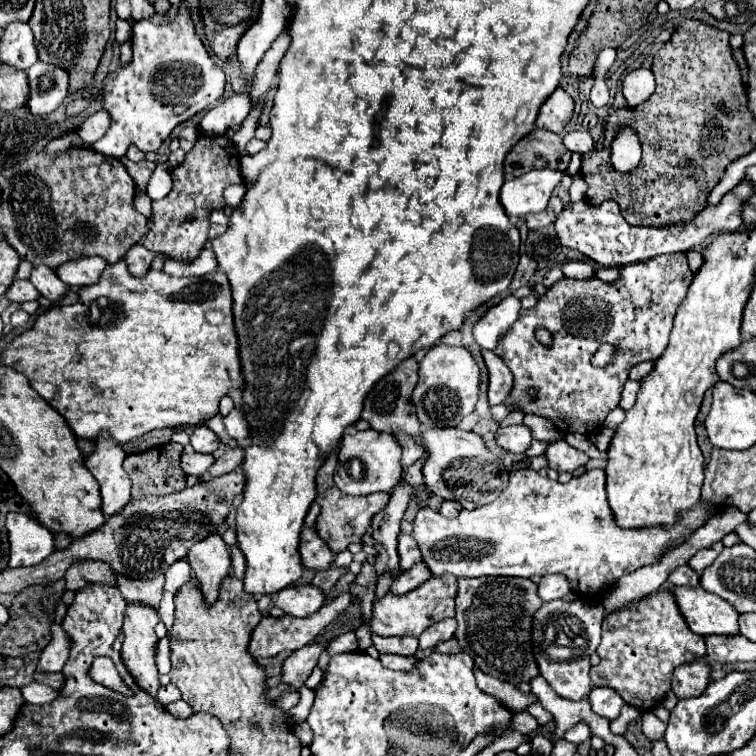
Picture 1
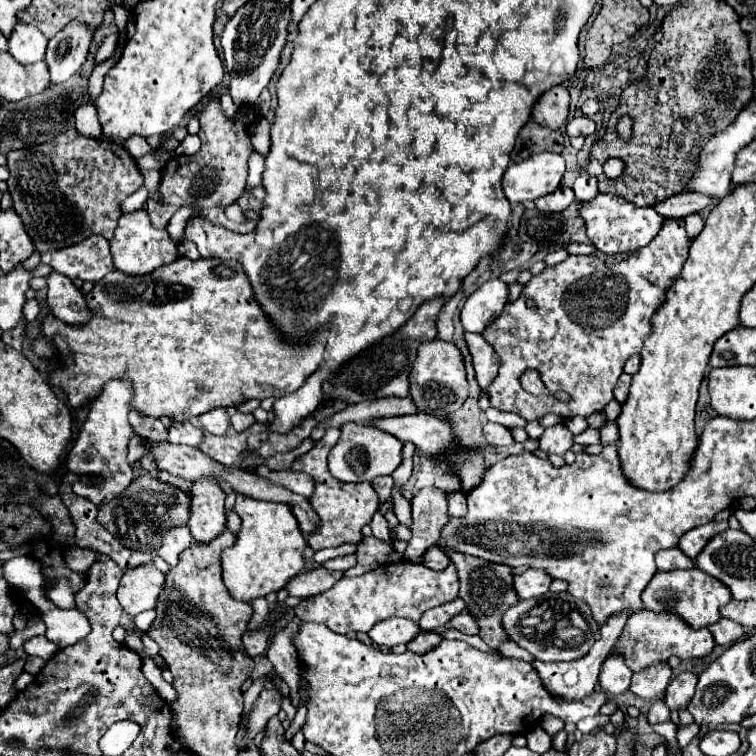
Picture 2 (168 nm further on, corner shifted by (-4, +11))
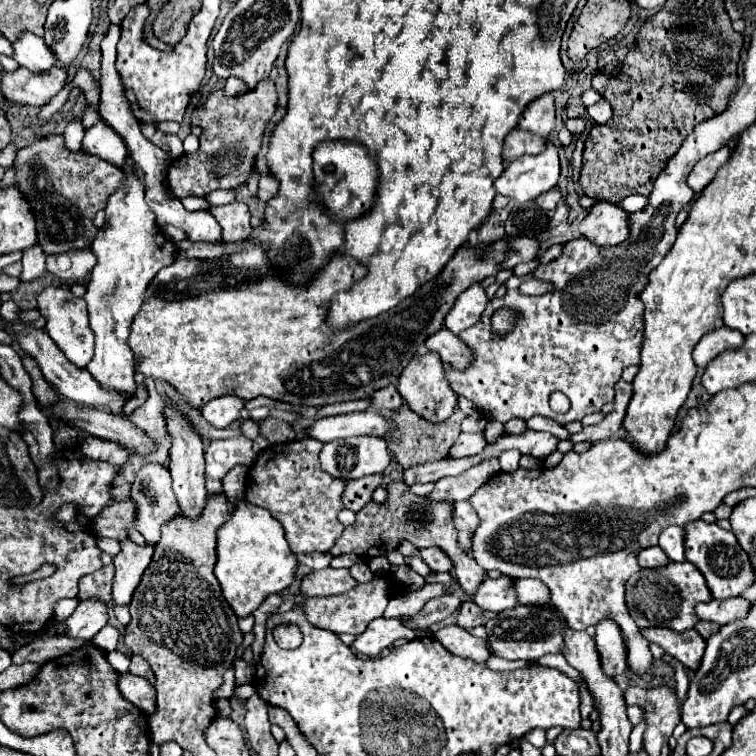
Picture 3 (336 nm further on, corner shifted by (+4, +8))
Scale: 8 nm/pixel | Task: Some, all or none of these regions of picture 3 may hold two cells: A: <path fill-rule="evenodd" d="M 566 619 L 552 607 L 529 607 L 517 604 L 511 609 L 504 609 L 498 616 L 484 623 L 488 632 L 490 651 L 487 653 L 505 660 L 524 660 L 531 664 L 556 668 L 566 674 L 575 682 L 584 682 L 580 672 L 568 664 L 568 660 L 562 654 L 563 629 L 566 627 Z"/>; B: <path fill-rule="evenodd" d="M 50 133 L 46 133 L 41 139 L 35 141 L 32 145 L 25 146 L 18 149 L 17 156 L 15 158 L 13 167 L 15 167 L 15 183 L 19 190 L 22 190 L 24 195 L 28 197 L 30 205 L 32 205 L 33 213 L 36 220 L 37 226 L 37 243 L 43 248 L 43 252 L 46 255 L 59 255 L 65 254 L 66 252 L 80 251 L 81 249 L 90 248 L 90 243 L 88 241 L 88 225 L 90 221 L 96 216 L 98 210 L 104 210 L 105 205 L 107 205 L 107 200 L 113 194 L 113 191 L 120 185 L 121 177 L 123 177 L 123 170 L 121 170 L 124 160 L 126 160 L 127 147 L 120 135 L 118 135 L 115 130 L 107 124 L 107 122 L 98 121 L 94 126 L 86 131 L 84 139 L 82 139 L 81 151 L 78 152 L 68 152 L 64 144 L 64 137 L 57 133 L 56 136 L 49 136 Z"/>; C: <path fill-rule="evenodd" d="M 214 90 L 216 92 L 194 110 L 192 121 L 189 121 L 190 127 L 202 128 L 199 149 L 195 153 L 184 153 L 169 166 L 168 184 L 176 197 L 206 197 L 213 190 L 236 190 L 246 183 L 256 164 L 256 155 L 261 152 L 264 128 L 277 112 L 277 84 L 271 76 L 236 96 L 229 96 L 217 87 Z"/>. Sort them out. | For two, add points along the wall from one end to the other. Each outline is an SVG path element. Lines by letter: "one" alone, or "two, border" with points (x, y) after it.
A: two, border (561, 653), (542, 655), (533, 663)
B: two, border (81, 151), (97, 155), (101, 159), (105, 159), (119, 167)
C: one

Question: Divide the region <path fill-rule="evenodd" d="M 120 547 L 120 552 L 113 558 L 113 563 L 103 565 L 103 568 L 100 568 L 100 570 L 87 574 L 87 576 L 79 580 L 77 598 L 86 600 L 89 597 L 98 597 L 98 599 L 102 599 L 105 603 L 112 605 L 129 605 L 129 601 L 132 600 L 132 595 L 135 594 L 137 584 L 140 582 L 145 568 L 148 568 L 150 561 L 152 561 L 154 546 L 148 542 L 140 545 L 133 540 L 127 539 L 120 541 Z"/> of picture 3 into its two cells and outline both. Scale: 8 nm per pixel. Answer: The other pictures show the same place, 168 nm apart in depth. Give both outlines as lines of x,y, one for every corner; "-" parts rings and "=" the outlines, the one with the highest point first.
130,539
121,540
120,547
120,552
113,558
115,573
111,595
112,605
117,606
129,605
154,553
154,546
148,542
140,545
=
103,565
103,568
96,570
92,574
82,577
78,582
77,598
86,600
89,597
98,597
105,603
112,604
112,588
114,579
114,565

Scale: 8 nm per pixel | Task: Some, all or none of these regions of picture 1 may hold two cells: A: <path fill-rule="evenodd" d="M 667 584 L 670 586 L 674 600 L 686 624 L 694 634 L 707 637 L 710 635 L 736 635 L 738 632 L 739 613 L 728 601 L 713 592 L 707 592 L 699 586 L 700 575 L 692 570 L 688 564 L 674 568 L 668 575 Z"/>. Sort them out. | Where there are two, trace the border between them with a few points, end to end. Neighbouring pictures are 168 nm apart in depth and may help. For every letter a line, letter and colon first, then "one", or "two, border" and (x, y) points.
A: two, border (670, 586), (684, 585), (698, 586)

